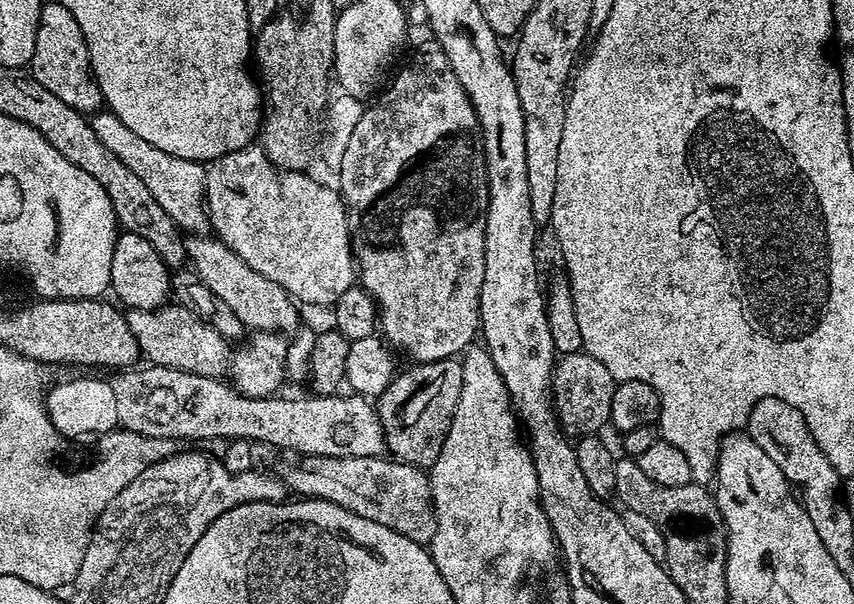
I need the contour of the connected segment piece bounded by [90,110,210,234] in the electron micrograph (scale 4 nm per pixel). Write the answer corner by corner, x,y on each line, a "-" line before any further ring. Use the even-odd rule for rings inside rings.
101,110
91,117
90,123
102,144
123,164
130,166
138,178
142,178
146,190
154,194
158,206
170,214
177,228
188,234
204,234
209,231
210,221
204,199
206,168
203,163
178,158
174,154
166,154
166,150
158,150
158,146
150,146
146,138
138,138
138,134
134,134
134,130
130,130
130,126
126,126
126,122
122,122
113,112

